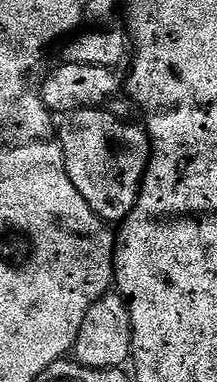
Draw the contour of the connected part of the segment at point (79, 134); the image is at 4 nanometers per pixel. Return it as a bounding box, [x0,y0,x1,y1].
[57,109,151,225]

